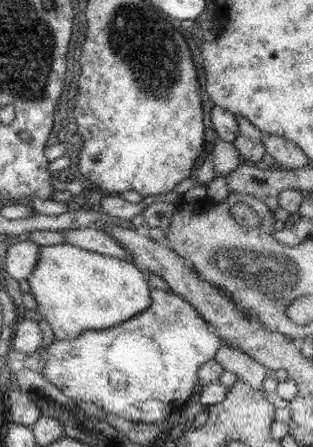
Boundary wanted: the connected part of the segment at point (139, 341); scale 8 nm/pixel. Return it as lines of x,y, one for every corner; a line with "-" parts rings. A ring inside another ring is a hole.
159,289
150,290
150,305
143,312
118,325
85,330
71,339
53,341
43,351
43,376
55,385
63,396
76,402
92,402
102,414
114,414
134,424
161,423
175,408
188,404
191,390
197,384
197,370
223,348
216,333
197,311
179,295

